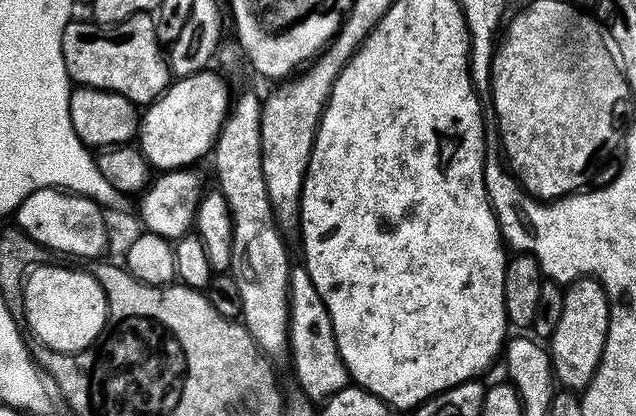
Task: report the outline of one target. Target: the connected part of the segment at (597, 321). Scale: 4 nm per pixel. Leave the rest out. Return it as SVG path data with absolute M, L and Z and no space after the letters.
M592 277L576 279L564 288L561 312L553 327L553 340L547 351L553 360L553 377L558 384L570 387L576 393L584 392L601 364L603 349L609 332L609 298L603 285Z

